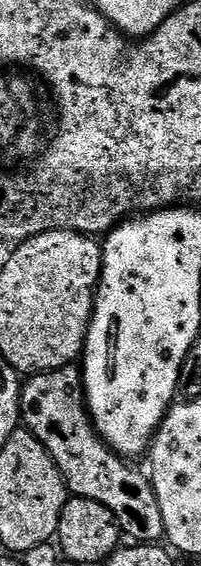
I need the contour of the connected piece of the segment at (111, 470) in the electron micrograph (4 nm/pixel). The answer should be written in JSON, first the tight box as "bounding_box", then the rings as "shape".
{"bounding_box":[21,365,165,544],"shape":[[[77,365],[31,374],[21,383],[23,427],[44,444],[48,456],[60,468],[67,491],[73,496],[94,500],[115,514],[127,539],[138,544],[158,544],[165,539],[164,516],[156,500],[154,483],[122,455],[114,453],[94,429],[86,407],[82,372]]]}

